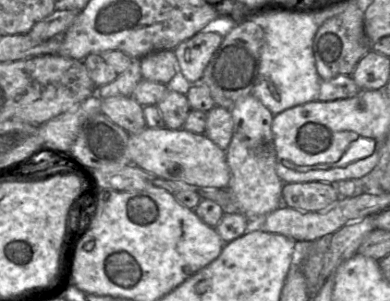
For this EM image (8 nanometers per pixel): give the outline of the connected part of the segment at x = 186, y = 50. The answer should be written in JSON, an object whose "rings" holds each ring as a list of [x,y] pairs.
{"rings":[[[202,30],[180,43],[174,53],[178,70],[191,84],[201,81],[203,72],[220,46],[223,36],[211,30]]]}

